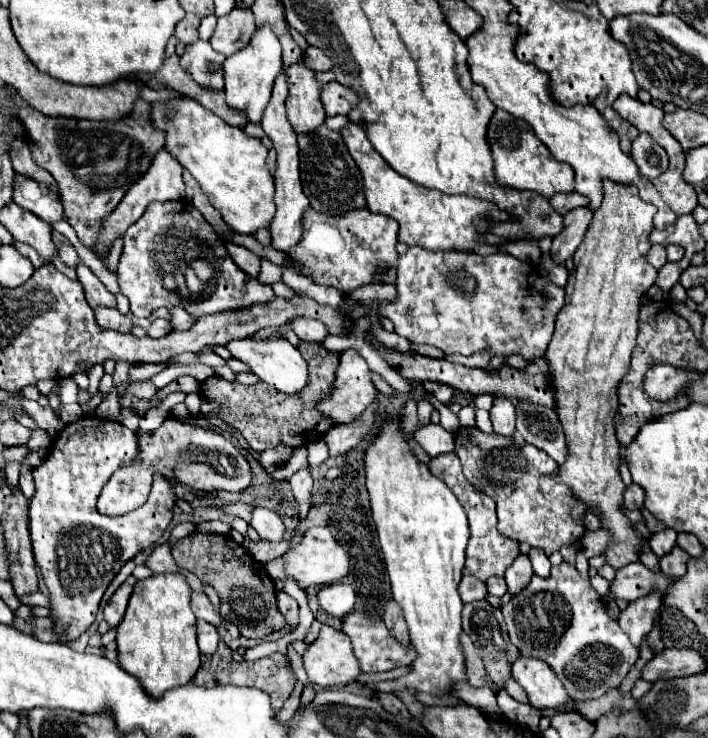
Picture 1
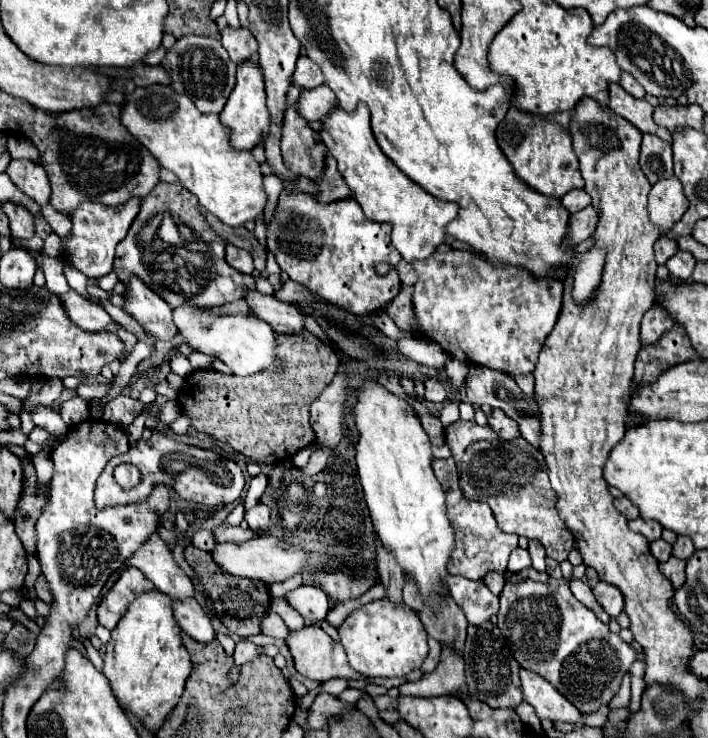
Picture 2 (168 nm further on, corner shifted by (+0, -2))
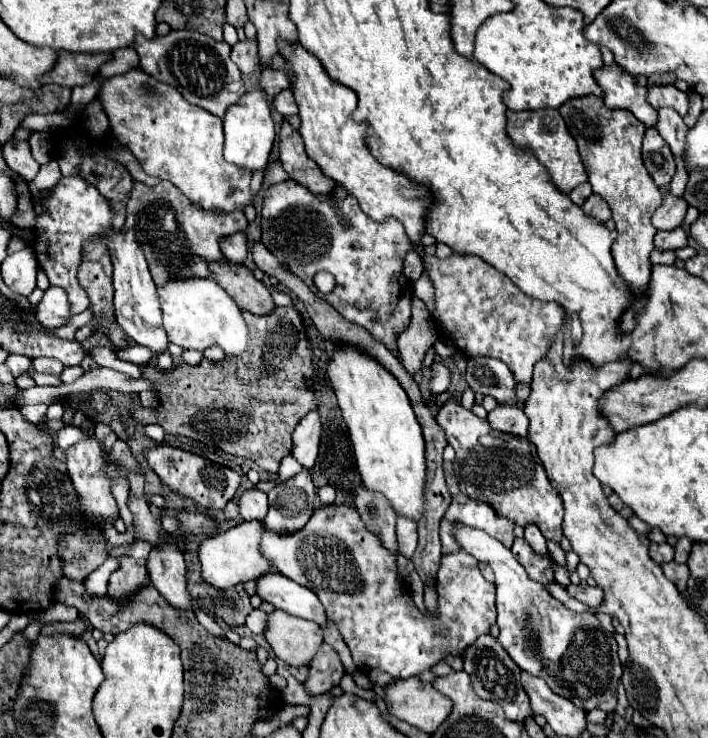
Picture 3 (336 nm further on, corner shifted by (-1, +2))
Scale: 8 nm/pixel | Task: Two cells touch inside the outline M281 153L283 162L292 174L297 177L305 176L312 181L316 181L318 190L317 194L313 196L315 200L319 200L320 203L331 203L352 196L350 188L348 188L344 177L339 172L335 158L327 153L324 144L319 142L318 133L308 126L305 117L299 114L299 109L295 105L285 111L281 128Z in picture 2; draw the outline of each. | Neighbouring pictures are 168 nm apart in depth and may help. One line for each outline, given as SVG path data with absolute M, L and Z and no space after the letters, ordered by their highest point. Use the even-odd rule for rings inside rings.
M295 105L285 111L281 128L283 162L292 174L317 181L325 170L327 149Z
M327 153L325 157L324 173L321 173L321 177L317 179L315 184L318 190L313 197L320 203L336 202L336 200L345 200L352 196L350 188L339 172L335 158L330 153Z

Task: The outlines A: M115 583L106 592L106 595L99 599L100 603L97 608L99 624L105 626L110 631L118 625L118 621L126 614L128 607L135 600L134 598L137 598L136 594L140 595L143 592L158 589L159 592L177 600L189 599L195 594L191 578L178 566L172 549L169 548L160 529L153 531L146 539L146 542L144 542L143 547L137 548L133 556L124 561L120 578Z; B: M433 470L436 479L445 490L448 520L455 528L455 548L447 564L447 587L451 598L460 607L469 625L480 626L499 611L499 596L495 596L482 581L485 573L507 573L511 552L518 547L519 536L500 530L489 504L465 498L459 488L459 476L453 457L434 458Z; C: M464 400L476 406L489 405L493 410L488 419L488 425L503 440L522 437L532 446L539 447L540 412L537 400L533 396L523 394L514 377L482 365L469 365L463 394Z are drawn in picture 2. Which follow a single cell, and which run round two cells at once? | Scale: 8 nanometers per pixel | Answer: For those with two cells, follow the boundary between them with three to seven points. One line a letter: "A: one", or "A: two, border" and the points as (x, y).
A: two, border (124, 566), (136, 567), (155, 588)
B: two, border (449, 574), (459, 574), (469, 579), (481, 580)
C: two, border (493, 408), (498, 407), (511, 417), (515, 421), (521, 436)

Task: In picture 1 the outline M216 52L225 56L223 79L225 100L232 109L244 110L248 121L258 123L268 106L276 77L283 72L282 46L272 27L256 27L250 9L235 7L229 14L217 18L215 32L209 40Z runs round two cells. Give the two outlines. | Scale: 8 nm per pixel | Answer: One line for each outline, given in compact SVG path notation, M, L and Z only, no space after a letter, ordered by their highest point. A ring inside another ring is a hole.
M235 7L229 14L217 18L216 29L209 43L216 52L228 58L247 45L255 28L252 11Z
M263 25L255 28L244 48L236 54L225 58L223 62L223 79L225 100L232 109L244 110L248 121L258 123L268 106L274 89L276 77L283 72L282 46L272 27Z

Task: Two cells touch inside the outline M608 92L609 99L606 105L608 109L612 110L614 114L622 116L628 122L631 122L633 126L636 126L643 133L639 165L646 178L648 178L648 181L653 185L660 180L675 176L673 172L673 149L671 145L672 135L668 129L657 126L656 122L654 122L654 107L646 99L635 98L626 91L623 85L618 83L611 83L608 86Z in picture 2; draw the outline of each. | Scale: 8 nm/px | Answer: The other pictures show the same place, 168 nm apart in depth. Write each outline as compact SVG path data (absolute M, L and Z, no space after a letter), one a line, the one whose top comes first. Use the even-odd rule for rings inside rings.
M611 83L608 86L608 109L614 114L622 116L642 133L655 134L655 136L672 143L671 132L666 128L657 126L653 119L654 107L646 99L635 98L629 94L623 85Z
M643 133L639 165L652 185L675 176L671 143L655 134Z

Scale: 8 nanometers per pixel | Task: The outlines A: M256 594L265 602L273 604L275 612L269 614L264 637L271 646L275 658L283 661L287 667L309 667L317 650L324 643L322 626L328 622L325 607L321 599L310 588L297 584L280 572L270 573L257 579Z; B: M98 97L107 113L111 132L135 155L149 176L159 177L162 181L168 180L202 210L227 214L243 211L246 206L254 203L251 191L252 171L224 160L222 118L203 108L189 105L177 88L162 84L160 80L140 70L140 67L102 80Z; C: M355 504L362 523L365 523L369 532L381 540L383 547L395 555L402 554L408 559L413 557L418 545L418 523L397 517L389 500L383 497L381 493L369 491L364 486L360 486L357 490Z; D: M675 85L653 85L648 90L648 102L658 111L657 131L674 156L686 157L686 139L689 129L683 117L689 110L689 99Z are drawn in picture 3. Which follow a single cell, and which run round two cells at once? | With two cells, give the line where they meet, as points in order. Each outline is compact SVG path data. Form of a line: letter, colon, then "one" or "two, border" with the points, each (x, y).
A: two, border (277, 609), (297, 617), (315, 621), (321, 627)
B: one
C: two, border (398, 517), (395, 520), (398, 553)
D: two, border (658, 111), (663, 106), (669, 106), (682, 117)

